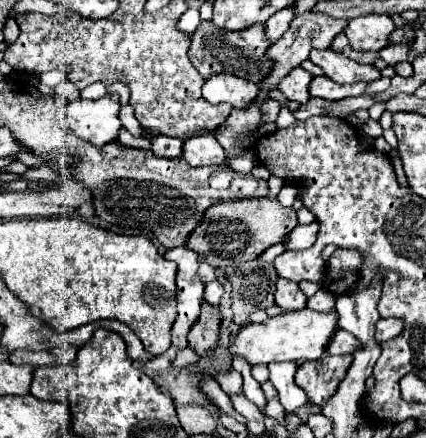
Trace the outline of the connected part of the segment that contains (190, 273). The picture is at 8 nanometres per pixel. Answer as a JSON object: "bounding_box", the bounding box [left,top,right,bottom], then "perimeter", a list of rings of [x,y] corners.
{"bounding_box":[147,248,203,370],"perimeter":[[[171,248],[165,252],[165,258],[177,262],[177,320],[171,328],[173,332],[173,342],[167,352],[161,356],[155,356],[153,360],[147,362],[147,368],[151,370],[163,370],[173,364],[177,350],[187,346],[187,332],[191,324],[199,316],[199,306],[203,302],[203,284],[197,278],[197,268],[199,260],[197,254],[189,248]]]}

